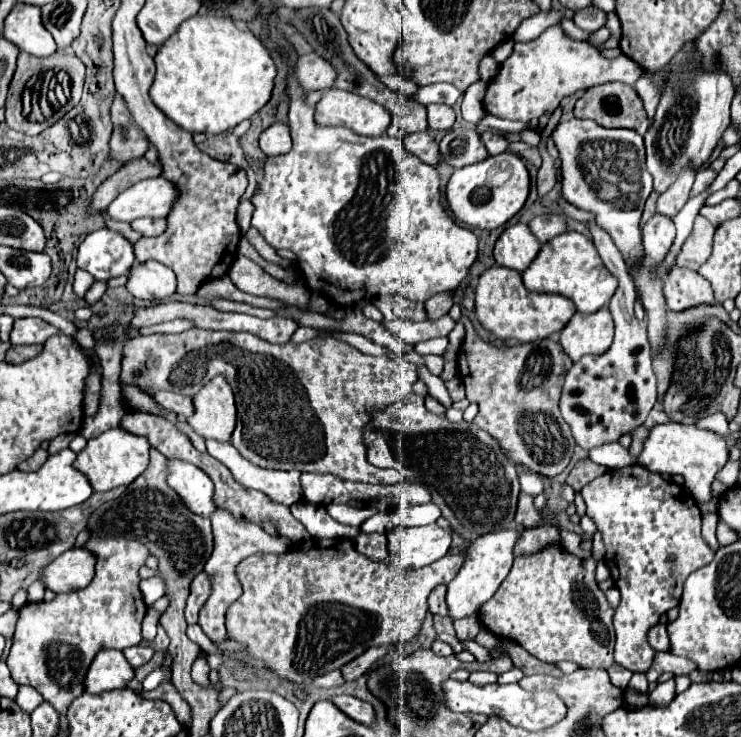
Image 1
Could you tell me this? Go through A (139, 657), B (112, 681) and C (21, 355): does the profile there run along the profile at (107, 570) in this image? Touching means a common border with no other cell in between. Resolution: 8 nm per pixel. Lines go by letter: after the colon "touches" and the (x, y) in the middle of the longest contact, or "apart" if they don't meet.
A: touches (130, 646)
B: touches (93, 659)
C: apart

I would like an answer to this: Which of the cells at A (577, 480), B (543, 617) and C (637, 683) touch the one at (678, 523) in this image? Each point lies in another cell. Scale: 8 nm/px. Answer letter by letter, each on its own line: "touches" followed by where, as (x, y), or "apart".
A: touches (594, 479)
B: touches (614, 634)
C: touches (640, 672)

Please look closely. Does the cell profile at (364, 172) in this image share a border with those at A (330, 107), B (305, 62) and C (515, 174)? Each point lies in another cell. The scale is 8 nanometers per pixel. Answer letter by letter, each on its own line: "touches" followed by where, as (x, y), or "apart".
A: touches (345, 126)
B: touches (298, 78)
C: touches (462, 223)

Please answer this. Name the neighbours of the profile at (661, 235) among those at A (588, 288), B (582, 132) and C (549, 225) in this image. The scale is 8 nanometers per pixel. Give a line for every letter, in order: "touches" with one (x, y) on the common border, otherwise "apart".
A: apart
B: touches (641, 242)
C: apart

